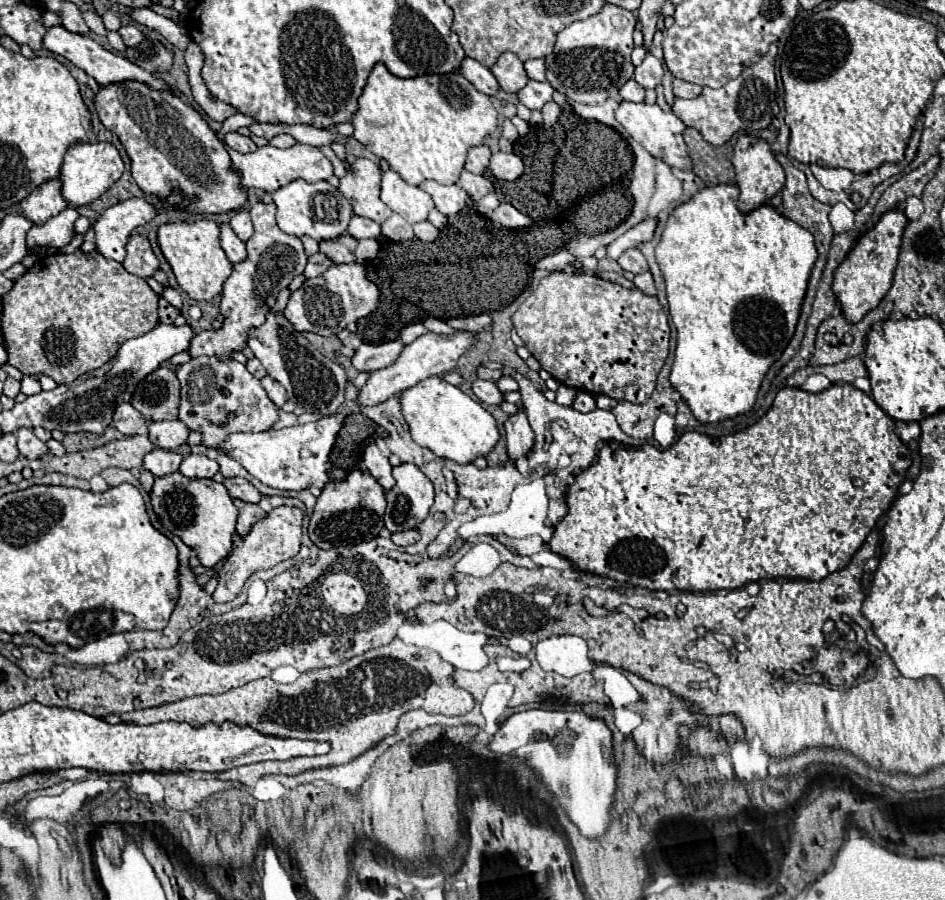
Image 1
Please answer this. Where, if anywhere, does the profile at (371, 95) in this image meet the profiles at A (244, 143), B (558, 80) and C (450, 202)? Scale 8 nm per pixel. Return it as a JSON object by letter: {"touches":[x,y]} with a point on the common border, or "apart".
{"A":"apart","B":"apart","C":{"touches":[437,181]}}

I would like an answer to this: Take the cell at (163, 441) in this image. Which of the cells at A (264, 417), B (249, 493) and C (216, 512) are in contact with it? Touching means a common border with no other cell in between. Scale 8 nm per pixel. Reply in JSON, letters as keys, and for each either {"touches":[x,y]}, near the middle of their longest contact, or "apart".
{"A":{"touches":[183,423]},"B":"apart","C":"apart"}

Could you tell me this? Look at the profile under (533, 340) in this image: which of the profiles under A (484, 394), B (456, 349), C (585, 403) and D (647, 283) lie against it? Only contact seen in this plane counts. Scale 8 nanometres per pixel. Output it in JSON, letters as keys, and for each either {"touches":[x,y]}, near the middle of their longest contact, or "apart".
{"A":"apart","B":"apart","C":{"touches":[584,390]},"D":{"touches":[643,292]}}

